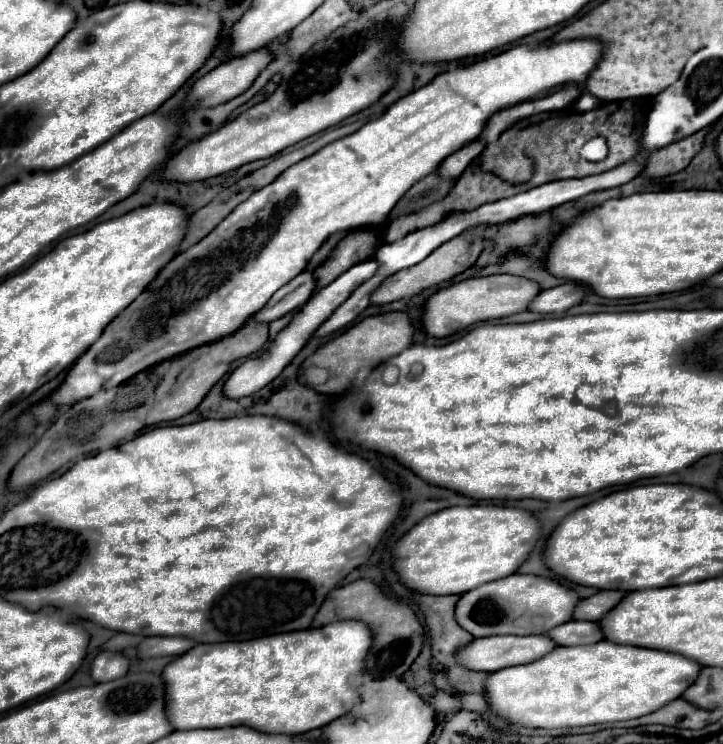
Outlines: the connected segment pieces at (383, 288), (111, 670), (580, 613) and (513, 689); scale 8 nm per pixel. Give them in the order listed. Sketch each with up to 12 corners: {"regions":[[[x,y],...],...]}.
{"regions":[[[485,226],[399,270],[371,294],[371,306],[411,298],[475,264]],[[99,652],[91,678],[107,682],[125,676],[131,662],[123,652]],[[599,590],[579,602],[573,620],[597,622],[625,592]],[[601,640],[497,670],[485,694],[529,728],[633,720],[703,666]]]}

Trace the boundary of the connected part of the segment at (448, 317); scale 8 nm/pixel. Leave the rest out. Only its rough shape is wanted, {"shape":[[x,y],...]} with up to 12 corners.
{"shape":[[521,276],[469,278],[427,300],[423,326],[447,338],[525,312],[541,288]]}

